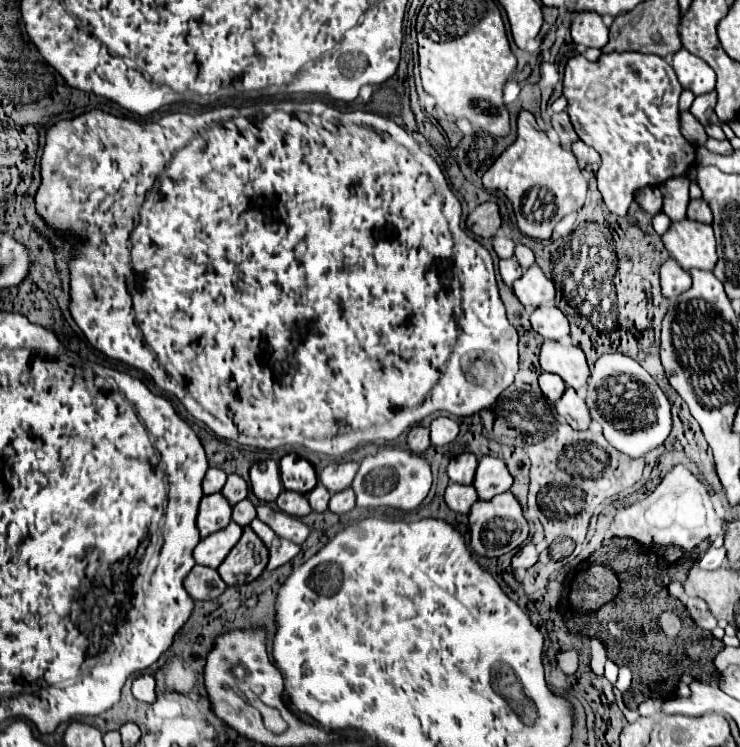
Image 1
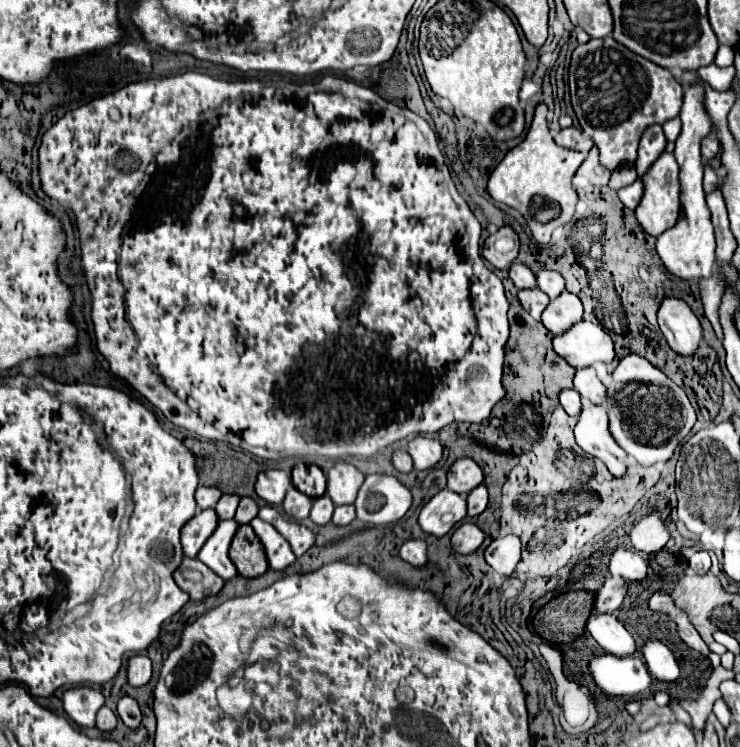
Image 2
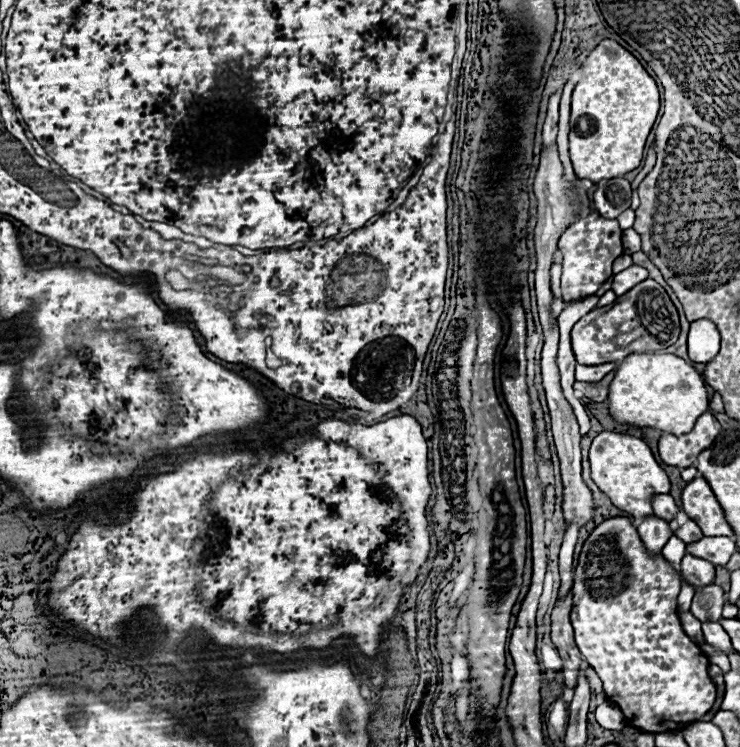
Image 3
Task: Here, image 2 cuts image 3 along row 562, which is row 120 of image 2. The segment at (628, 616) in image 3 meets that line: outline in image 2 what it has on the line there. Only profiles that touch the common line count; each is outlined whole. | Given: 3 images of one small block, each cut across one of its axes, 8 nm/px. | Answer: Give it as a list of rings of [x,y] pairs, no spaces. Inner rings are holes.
[[[606,36],[600,40],[592,38],[590,42],[580,44],[572,52],[572,62],[568,68],[568,84],[570,84],[572,108],[580,122],[580,128],[598,146],[600,162],[608,170],[614,170],[618,168],[618,164],[624,164],[624,162],[634,162],[638,158],[638,142],[642,138],[642,132],[648,126],[664,124],[676,118],[682,106],[682,92],[684,92],[682,86],[674,80],[670,70],[660,68],[642,56],[636,56],[626,46],[612,40],[612,36]]]

